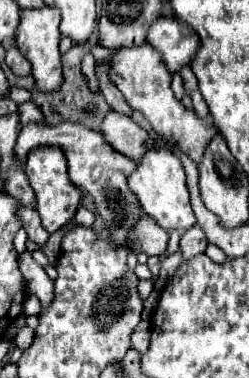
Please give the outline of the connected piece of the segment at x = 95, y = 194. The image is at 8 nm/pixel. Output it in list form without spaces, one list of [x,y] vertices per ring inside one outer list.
[[[28,124],[22,128],[16,148],[18,150],[18,164],[24,164],[24,158],[28,150],[34,146],[60,146],[66,154],[68,166],[70,166],[70,180],[74,186],[78,186],[82,192],[86,192],[96,206],[96,216],[104,220],[104,232],[112,244],[114,250],[126,248],[130,250],[132,242],[128,238],[128,232],[136,226],[140,218],[146,218],[136,194],[128,188],[128,176],[136,170],[136,162],[130,158],[118,154],[100,132],[86,130],[84,126],[78,124],[58,124],[58,126],[40,126],[40,124]]]

